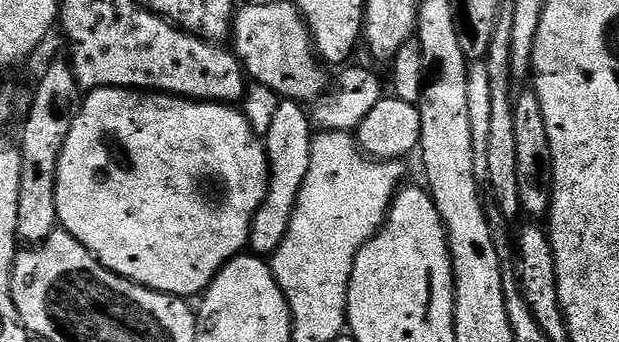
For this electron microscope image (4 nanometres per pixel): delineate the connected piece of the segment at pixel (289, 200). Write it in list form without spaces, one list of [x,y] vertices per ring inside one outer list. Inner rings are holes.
[[[295,101],[280,102],[277,113],[273,115],[266,127],[265,146],[267,161],[271,165],[271,180],[267,183],[267,196],[263,206],[259,207],[255,214],[249,240],[250,250],[260,257],[274,255],[289,229],[297,205],[297,197],[301,193],[301,185],[305,185],[305,173],[309,173],[313,138],[313,124],[308,112]]]

